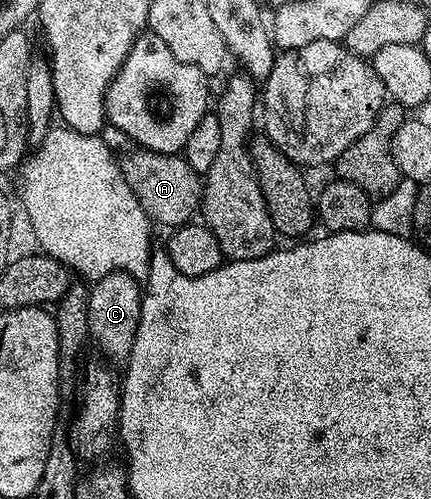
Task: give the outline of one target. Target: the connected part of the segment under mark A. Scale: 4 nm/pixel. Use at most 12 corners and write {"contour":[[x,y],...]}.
{"contour":[[137,147],[120,160],[149,220],[175,230],[201,211],[183,155]]}

